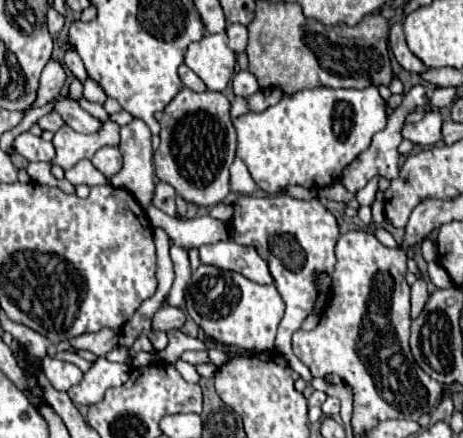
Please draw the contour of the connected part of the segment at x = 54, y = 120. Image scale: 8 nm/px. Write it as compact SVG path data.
M51 111L51 113L47 113L45 117L41 117L41 119L37 121L37 125L39 125L41 129L47 129L47 131L55 133L55 131L63 125L63 119L61 119L61 115L59 115L57 111Z

